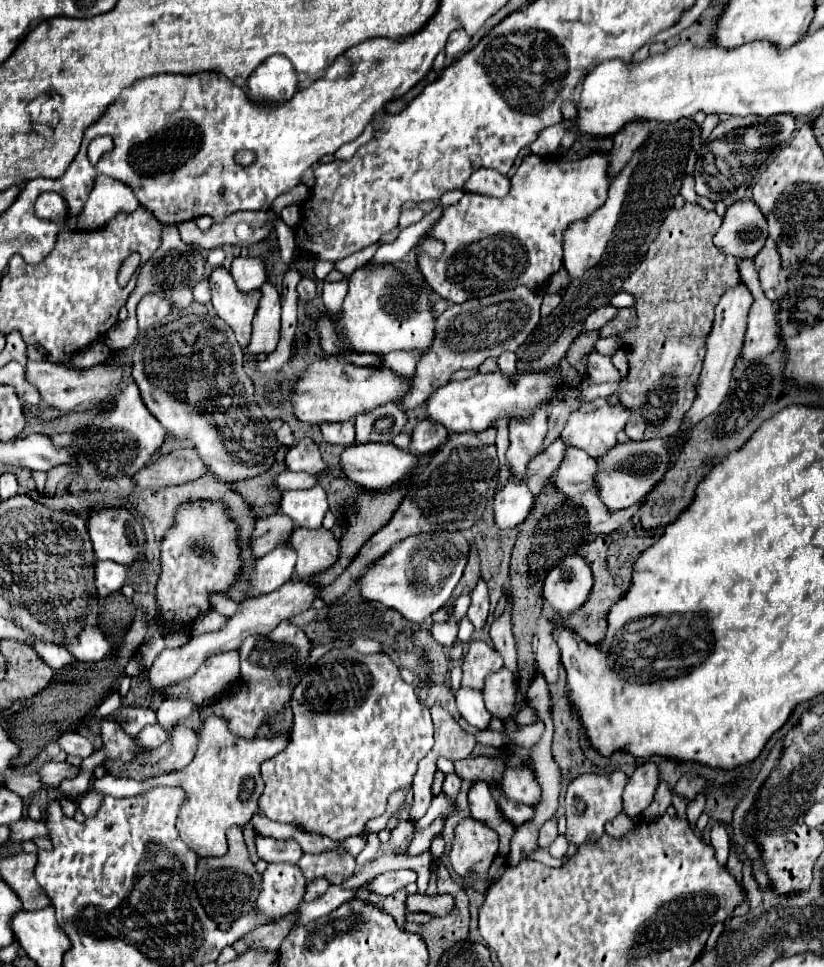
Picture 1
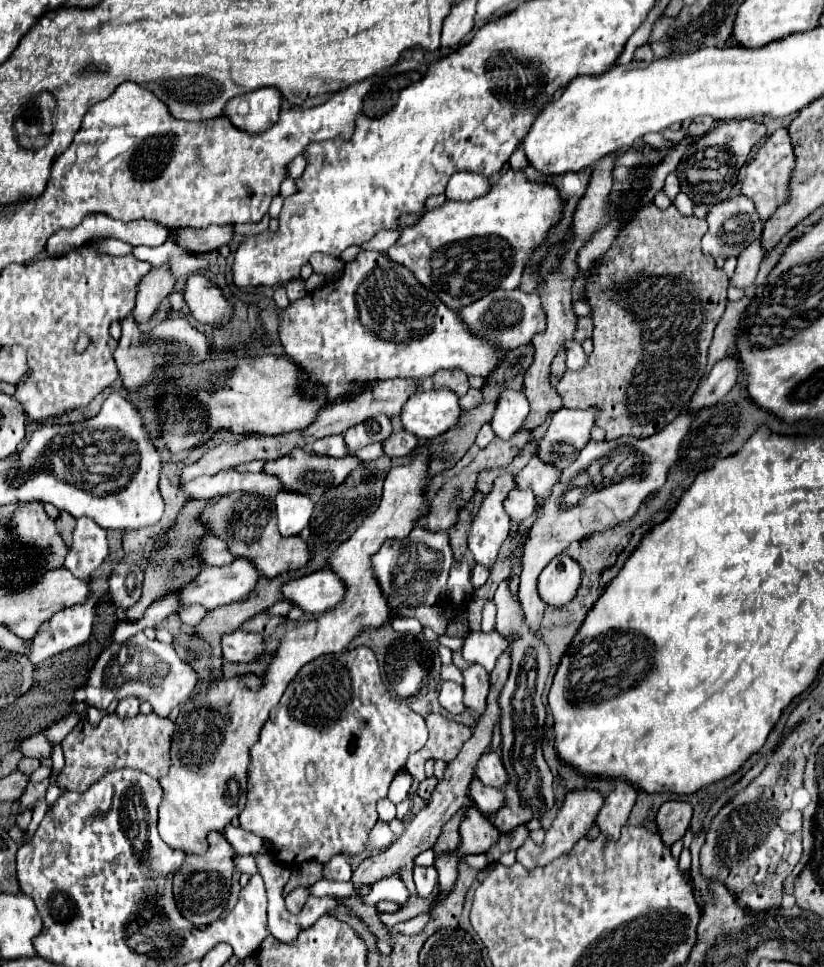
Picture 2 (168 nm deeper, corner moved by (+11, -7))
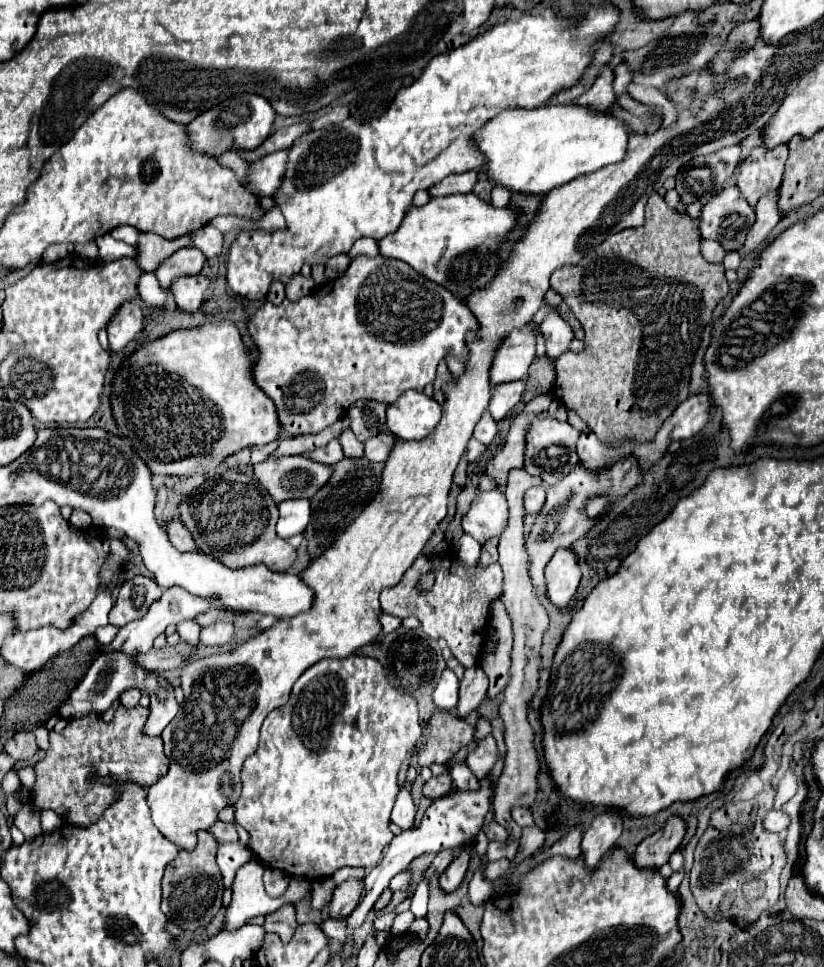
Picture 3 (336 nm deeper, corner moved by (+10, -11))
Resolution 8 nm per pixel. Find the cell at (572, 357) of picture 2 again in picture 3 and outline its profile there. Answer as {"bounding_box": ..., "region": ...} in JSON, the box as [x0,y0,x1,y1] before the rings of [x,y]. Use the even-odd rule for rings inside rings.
{"bounding_box":[542,315,574,359],"region":[[[548,315],[542,321],[542,333],[546,335],[546,355],[548,357],[558,359],[570,351],[574,331],[560,315]]]}

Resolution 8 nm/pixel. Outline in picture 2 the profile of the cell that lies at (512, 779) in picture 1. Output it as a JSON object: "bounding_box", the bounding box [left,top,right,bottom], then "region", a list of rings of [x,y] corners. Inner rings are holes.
{"bounding_box":[475,751,507,789],"region":[[[487,751],[485,755],[481,755],[481,759],[475,765],[475,775],[485,785],[495,787],[495,789],[503,789],[507,785],[507,771],[497,751]]]}

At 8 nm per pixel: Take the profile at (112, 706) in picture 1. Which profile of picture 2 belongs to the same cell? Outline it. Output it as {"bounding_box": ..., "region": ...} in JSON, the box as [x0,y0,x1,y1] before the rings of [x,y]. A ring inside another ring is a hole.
{"bounding_box":[43,713,79,741],"region":[[[71,713],[71,715],[63,717],[61,721],[53,723],[53,725],[51,725],[49,729],[45,729],[43,733],[45,733],[45,737],[47,737],[49,741],[63,741],[63,737],[77,725],[77,721],[79,721],[79,715]]]}

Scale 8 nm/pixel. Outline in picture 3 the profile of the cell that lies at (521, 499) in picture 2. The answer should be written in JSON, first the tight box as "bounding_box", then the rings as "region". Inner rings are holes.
{"bounding_box":[524,487,546,513],"region":[[[534,487],[526,491],[524,497],[524,511],[526,513],[538,513],[546,501],[546,489],[544,487]]]}

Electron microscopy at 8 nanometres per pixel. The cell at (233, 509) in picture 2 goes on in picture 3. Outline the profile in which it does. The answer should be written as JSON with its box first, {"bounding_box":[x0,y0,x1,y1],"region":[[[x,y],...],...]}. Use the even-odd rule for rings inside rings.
{"bounding_box":[180,471,296,573],"region":[[[226,471],[226,475],[218,479],[210,475],[200,489],[180,503],[180,519],[194,535],[200,551],[212,555],[226,567],[242,569],[266,565],[270,571],[284,573],[296,561],[296,549],[286,539],[278,537],[278,507],[272,499],[260,499],[270,497],[270,493],[256,481],[256,477],[248,477],[240,471]]]}

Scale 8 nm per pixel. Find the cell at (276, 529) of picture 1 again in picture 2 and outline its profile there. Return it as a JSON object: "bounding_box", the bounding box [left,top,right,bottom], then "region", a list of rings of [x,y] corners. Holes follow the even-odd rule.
{"bounding_box":[197,535,233,565],"region":[[[205,535],[197,547],[197,557],[203,565],[229,565],[233,561],[233,555],[229,553],[229,547],[225,541],[221,541],[215,535]]]}

